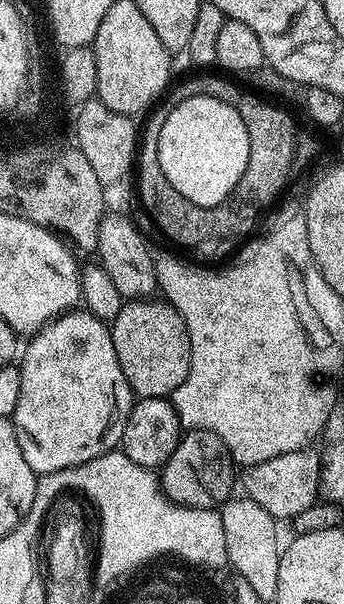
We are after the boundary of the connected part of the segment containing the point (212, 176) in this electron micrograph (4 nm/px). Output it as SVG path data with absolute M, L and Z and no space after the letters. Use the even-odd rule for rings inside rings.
M193 94L170 109L171 113L163 116L161 134L157 142L157 154L161 158L161 170L165 178L189 202L202 208L216 208L218 204L228 200L231 192L241 182L241 174L245 174L245 166L249 162L249 130L245 130L245 122L241 122L241 114L233 106L229 106L217 96Z

